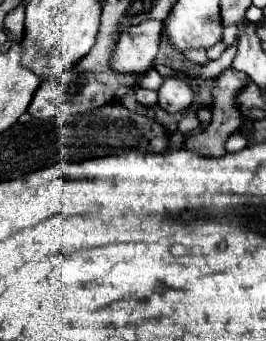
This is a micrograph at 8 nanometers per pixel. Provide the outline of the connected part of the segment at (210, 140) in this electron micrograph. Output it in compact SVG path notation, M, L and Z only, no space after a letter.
M226 68L212 86L212 122L210 126L192 136L186 142L186 148L196 150L202 156L222 156L226 154L224 142L228 136L238 130L248 118L240 112L236 98L246 88L246 76L244 72L238 72L234 68Z

